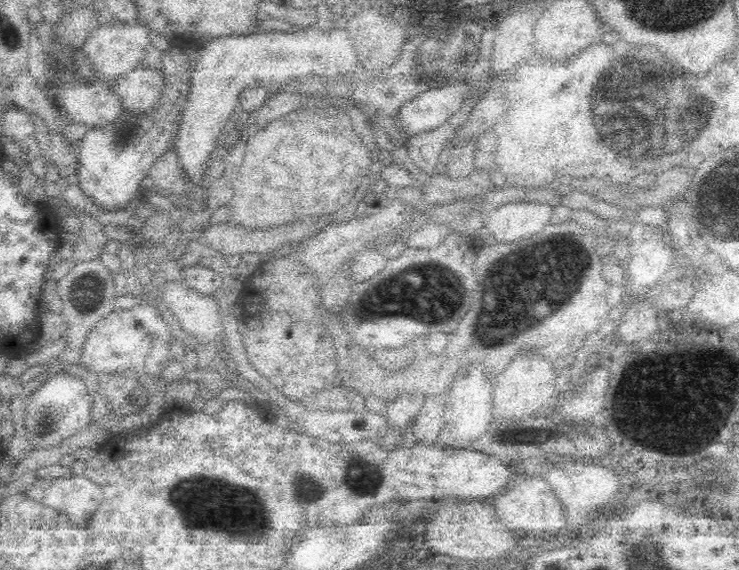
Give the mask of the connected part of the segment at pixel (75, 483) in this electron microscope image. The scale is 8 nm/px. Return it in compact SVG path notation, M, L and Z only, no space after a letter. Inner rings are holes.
M51 477L51 478L37 478L32 486L32 493L30 498L38 502L43 502L56 510L66 512L70 516L72 524L84 524L84 518L90 518L90 510L96 510L96 506L102 500L102 492L100 492L100 485L96 482L92 484L90 479L86 477Z

